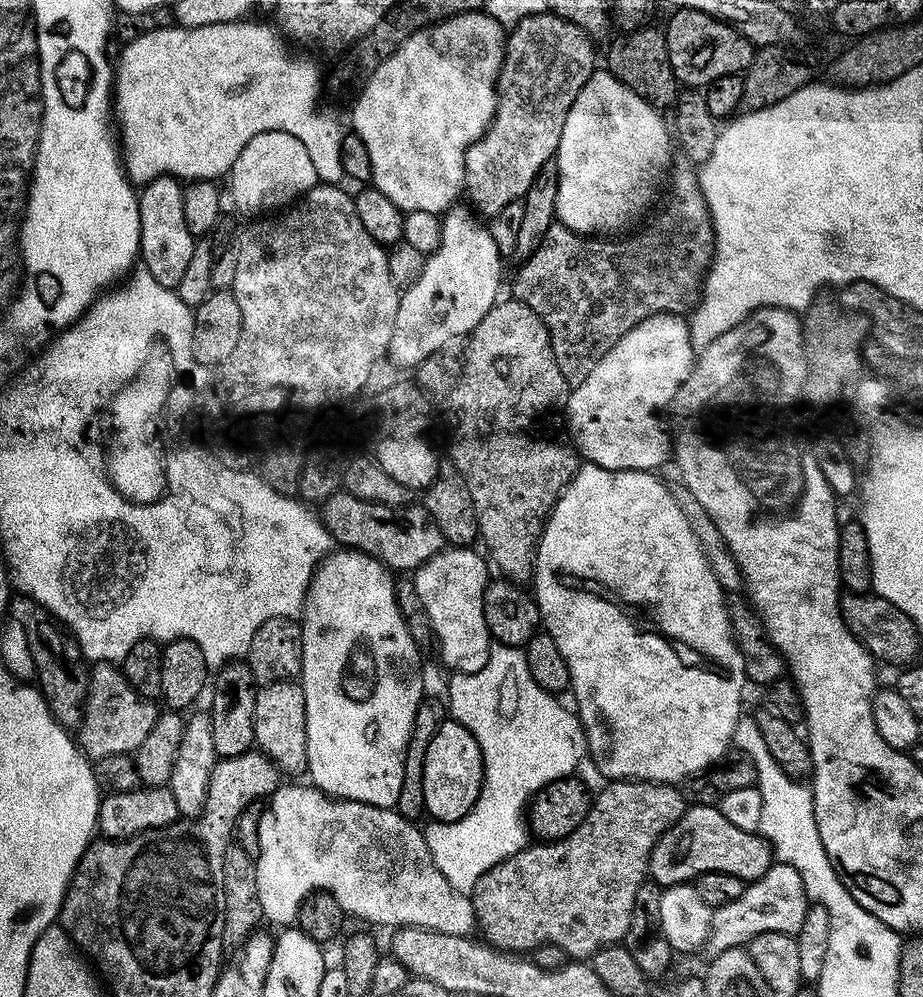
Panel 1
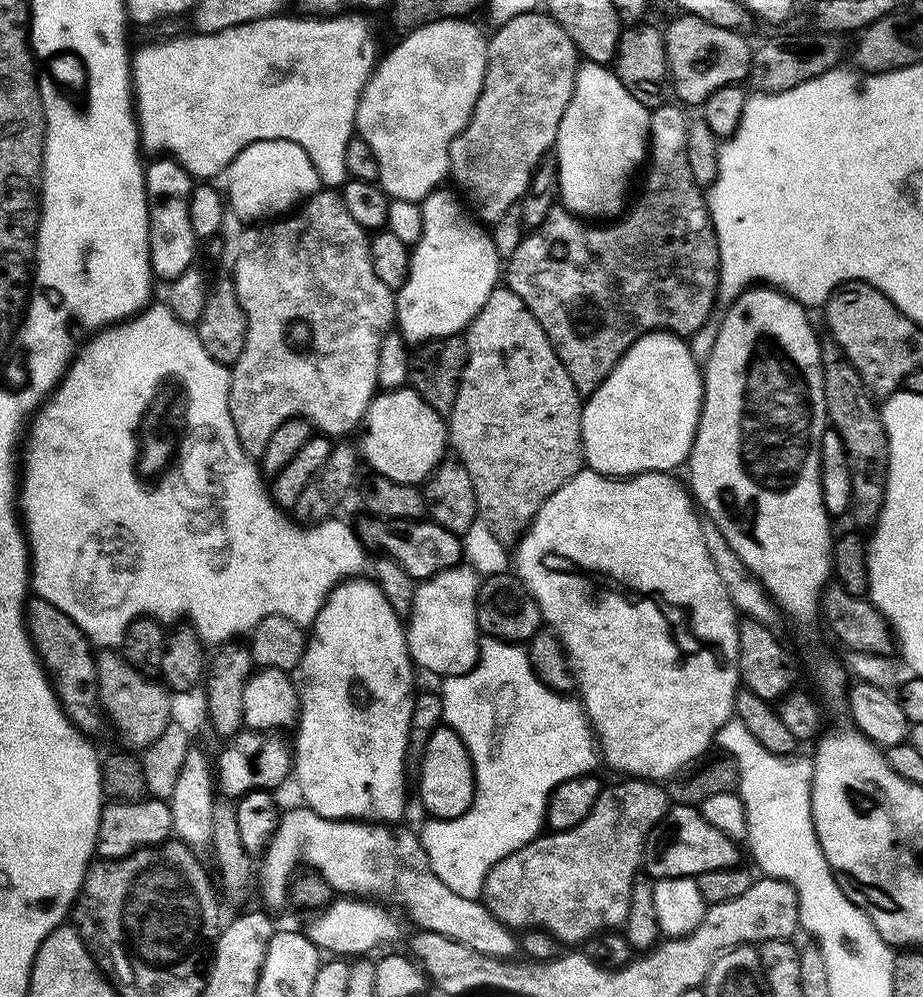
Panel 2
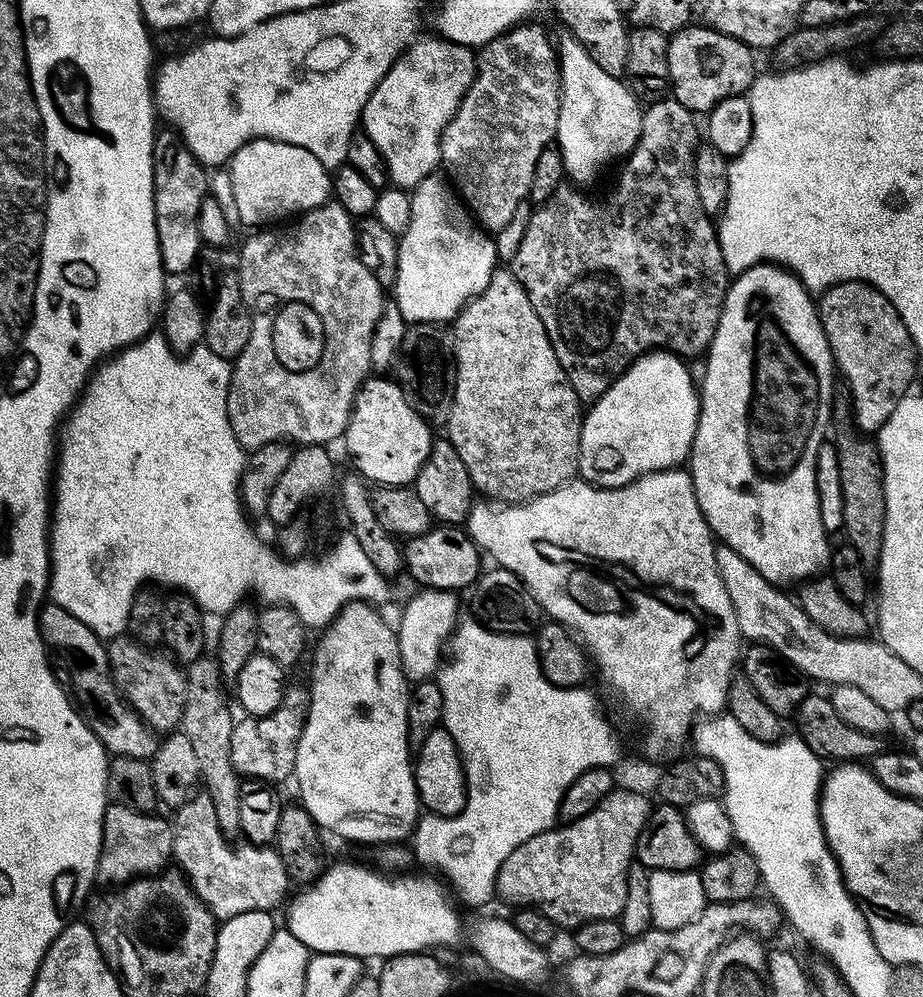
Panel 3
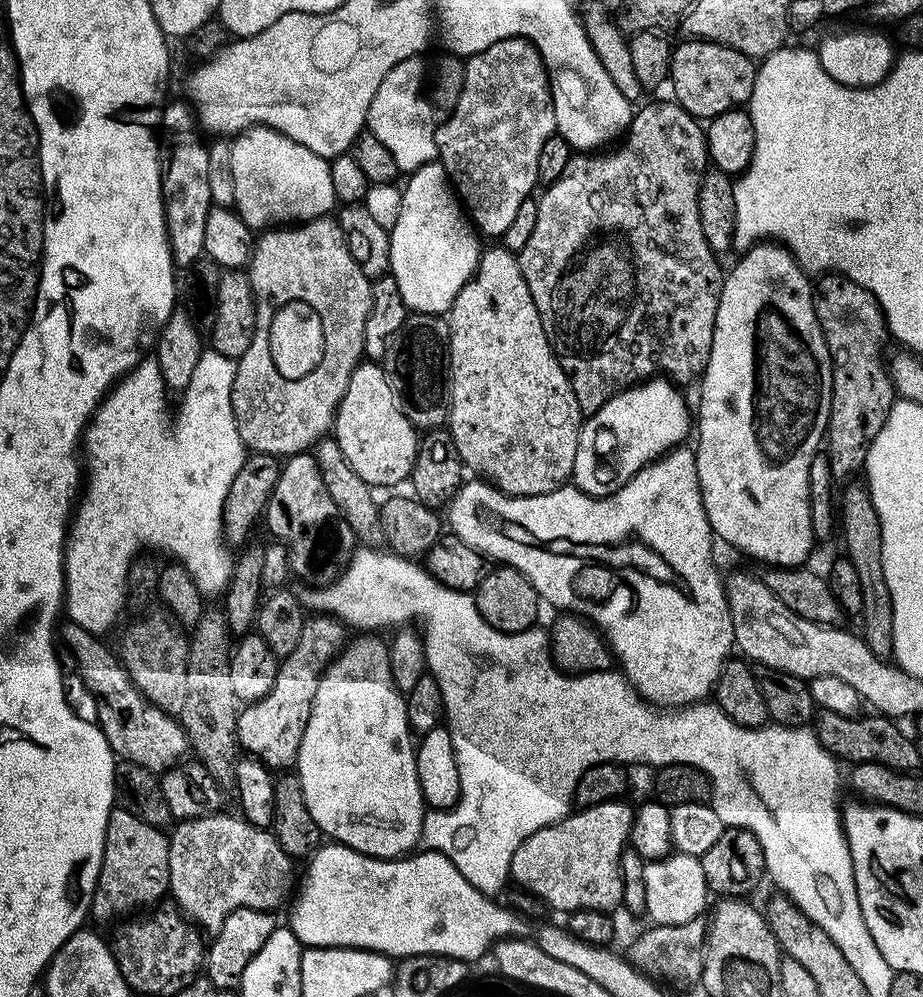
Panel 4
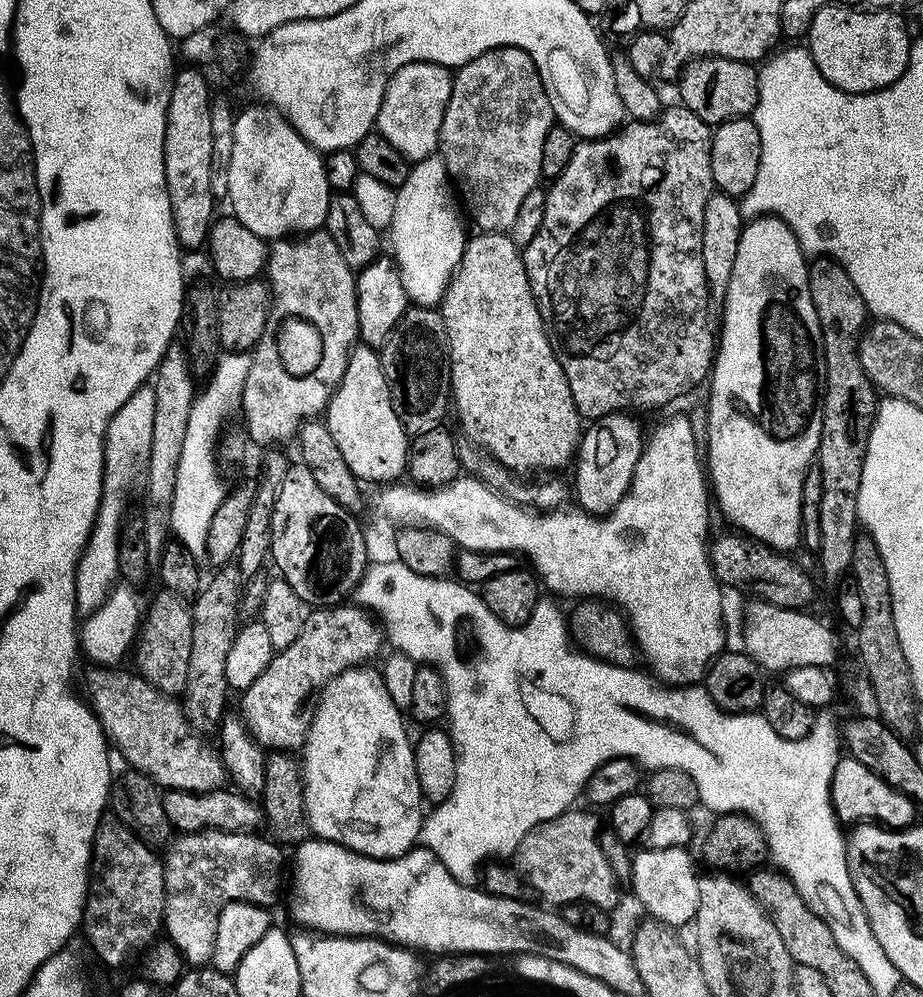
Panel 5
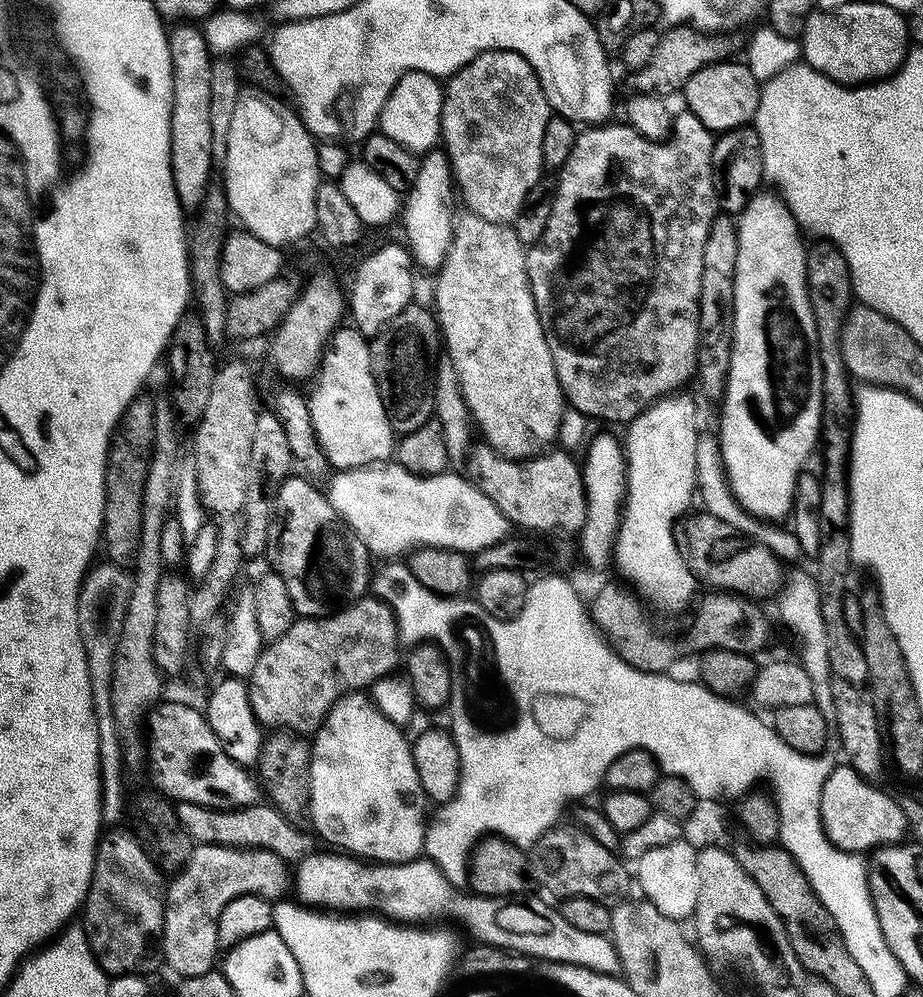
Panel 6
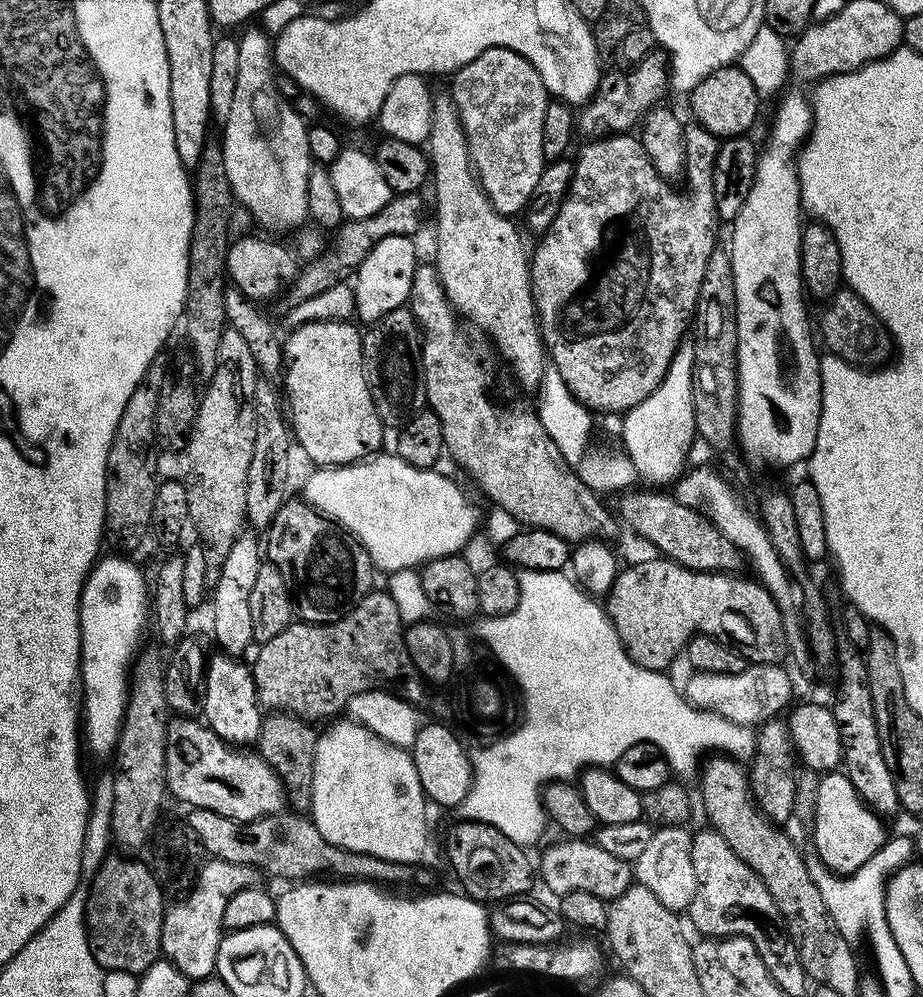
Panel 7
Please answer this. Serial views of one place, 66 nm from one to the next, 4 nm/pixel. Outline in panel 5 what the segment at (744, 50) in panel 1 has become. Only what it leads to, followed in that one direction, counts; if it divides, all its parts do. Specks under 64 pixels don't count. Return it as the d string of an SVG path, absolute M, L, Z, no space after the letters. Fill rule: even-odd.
M702 56L685 64L679 77L680 100L702 122L715 126L739 116L752 116L756 111L760 73L749 61L721 56ZM753 68L753 69L752 69Z

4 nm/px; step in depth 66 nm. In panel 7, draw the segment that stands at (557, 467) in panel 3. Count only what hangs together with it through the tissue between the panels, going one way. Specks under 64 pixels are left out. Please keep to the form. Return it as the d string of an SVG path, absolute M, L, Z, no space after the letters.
M437 95L432 102L430 134L426 141L430 157L430 188L436 191L436 260L434 267L446 290L446 298L465 321L481 328L494 345L495 351L516 371L524 388L539 389L546 367L546 349L540 334L536 302L532 299L530 256L524 253L524 240L516 229L516 220L503 216L490 202L472 166L466 134L458 118L451 95Z

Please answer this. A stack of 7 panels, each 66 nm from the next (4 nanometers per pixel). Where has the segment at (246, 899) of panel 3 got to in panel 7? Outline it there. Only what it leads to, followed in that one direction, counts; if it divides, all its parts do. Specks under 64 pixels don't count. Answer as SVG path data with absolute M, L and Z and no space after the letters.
M209 859L201 864L195 882L187 892L167 905L162 922L160 950L163 959L173 964L189 981L207 980L216 971L218 946L222 939L226 902L238 890L257 887L262 876L249 864L235 864L225 860Z

